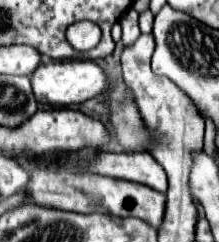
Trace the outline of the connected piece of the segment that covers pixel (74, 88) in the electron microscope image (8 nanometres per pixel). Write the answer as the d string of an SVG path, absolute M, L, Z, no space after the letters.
M65 60L41 64L31 76L33 92L39 102L49 102L53 106L71 106L83 104L91 98L97 98L109 90L109 74L91 60Z

